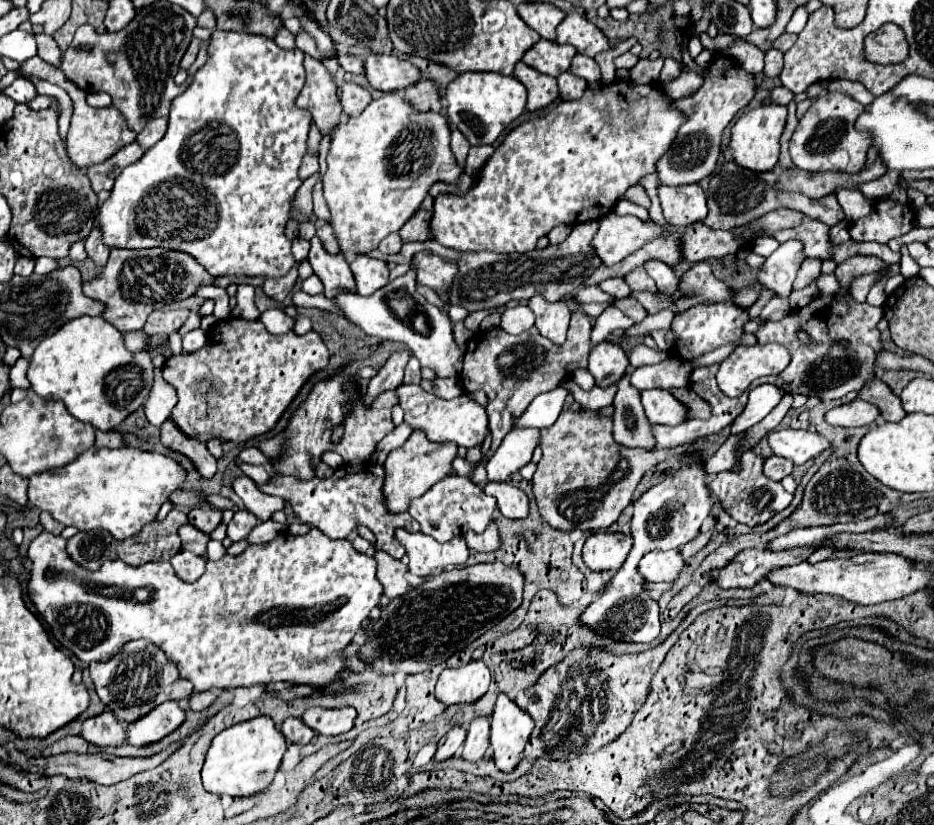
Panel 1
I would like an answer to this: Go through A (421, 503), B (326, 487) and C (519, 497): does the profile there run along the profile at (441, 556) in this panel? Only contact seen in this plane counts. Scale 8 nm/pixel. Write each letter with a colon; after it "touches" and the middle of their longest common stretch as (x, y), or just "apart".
A: touches (437, 539)
B: touches (399, 541)
C: apart

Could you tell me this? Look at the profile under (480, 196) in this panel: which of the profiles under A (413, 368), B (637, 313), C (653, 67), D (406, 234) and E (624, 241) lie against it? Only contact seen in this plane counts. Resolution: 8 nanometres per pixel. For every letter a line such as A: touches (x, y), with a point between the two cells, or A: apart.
A: apart
B: apart
C: touches (643, 84)
D: touches (431, 218)
E: touches (603, 215)

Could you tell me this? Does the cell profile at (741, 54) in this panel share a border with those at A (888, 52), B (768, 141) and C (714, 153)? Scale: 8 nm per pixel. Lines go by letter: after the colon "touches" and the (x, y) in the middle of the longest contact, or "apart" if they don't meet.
A: apart
B: apart
C: touches (736, 62)

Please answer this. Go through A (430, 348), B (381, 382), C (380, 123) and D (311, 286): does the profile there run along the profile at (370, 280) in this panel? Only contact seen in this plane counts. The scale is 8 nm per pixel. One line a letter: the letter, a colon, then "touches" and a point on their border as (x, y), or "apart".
A: touches (373, 292)
B: apart
C: touches (359, 253)
D: apart

